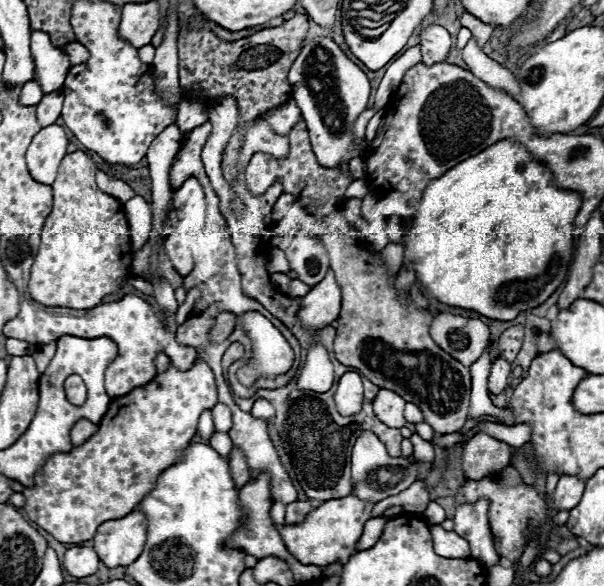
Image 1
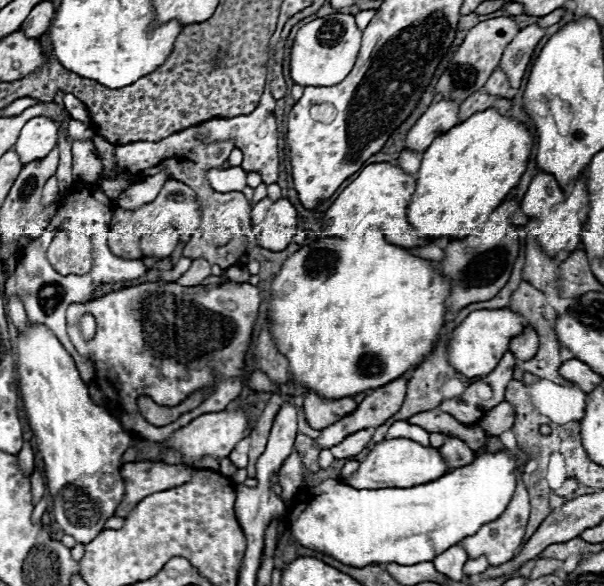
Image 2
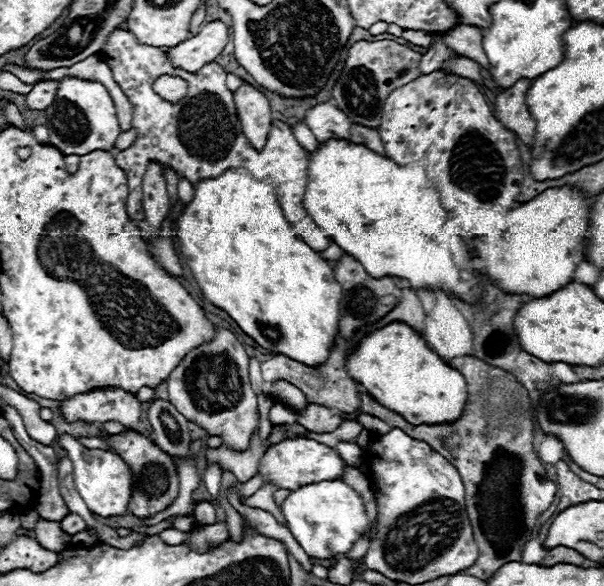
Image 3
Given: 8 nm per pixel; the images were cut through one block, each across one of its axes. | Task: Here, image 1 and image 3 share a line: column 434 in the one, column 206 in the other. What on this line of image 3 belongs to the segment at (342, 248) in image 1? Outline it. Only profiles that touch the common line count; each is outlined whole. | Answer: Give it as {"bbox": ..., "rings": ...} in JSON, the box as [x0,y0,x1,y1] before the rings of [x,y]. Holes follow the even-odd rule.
{"bbox":[166,326,258,450],"rings":[[[216,326],[214,340],[190,350],[166,378],[168,398],[176,410],[208,434],[220,436],[232,450],[246,450],[252,430],[258,426],[256,394],[250,388],[248,364],[250,356],[238,338]]]}

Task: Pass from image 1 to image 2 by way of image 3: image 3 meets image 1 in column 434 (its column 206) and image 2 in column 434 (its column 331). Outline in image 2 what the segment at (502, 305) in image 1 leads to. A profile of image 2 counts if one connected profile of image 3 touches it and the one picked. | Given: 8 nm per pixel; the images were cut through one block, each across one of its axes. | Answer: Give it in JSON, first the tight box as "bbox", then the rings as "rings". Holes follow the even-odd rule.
{"bbox":[268,212,450,398],"rings":[[[370,212],[358,226],[336,236],[326,232],[323,215],[322,232],[326,236],[294,252],[272,282],[268,312],[272,338],[290,362],[290,378],[298,386],[312,388],[312,392],[324,398],[352,396],[382,386],[382,382],[390,382],[390,378],[398,378],[412,366],[430,358],[440,340],[450,282],[438,274],[432,262],[386,242],[378,222],[380,216]]]}

